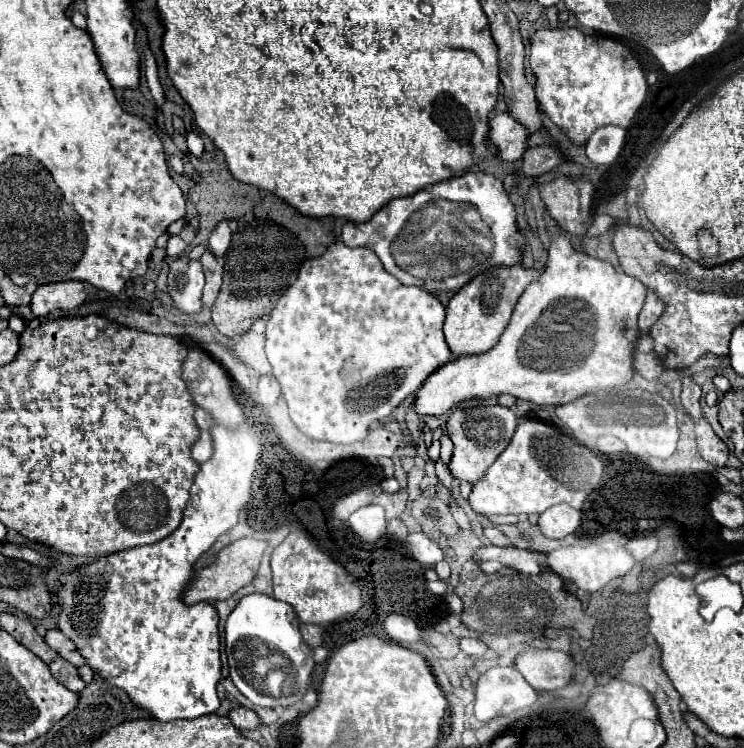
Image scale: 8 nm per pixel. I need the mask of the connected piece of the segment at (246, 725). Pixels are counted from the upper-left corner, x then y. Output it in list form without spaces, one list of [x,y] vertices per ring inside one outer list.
[[[233,707],[227,717],[241,731],[249,731],[249,729],[257,729],[259,727],[257,713],[251,711],[251,709],[247,709],[247,707]]]

